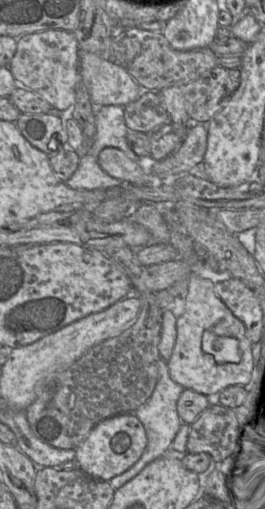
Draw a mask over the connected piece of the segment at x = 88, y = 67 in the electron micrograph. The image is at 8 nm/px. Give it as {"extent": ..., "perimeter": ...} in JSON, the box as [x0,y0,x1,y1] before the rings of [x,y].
{"extent":[79,49,151,107],"perimeter":[[[79,49],[79,71],[80,81],[89,91],[95,106],[120,105],[124,107],[136,101],[144,91],[151,91],[140,86],[121,65],[102,59],[100,54],[81,49]]]}

